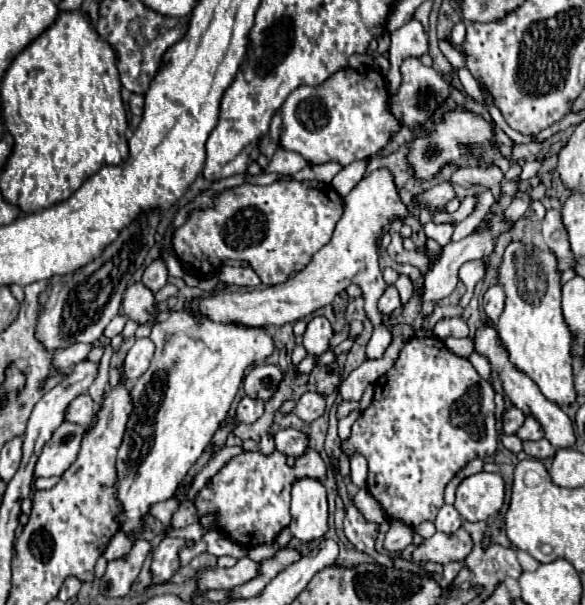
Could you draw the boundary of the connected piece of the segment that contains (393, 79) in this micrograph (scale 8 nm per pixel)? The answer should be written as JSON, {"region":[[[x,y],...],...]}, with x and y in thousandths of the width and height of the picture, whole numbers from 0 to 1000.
{"region":[[[699,33],[692,43],[667,55],[665,101],[668,112],[658,126],[667,159],[685,142],[685,102],[692,96],[720,96],[730,86],[730,56],[716,33]]]}

